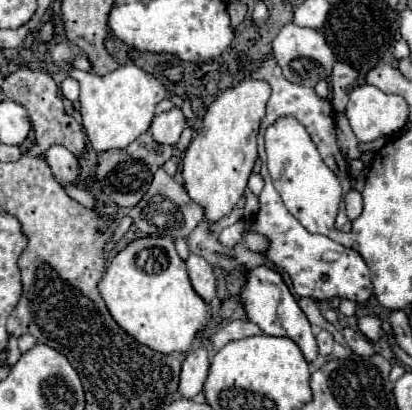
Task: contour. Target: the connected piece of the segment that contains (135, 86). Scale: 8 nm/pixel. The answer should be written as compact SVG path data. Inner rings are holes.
M119 66L115 72L109 72L105 76L73 68L69 76L79 80L81 84L79 104L83 128L95 152L105 152L111 148L127 148L137 136L149 130L149 124L155 116L155 106L169 96L165 84L159 78L143 72L137 66Z

